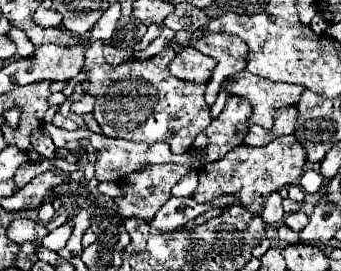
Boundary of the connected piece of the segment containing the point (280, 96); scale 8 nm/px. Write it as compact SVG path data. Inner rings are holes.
M242 70L236 76L228 78L224 86L228 86L234 96L248 98L252 102L254 114L252 114L250 124L260 124L266 130L270 130L274 124L274 112L282 106L298 104L304 92L302 86L270 82L266 78L250 74L248 70Z

